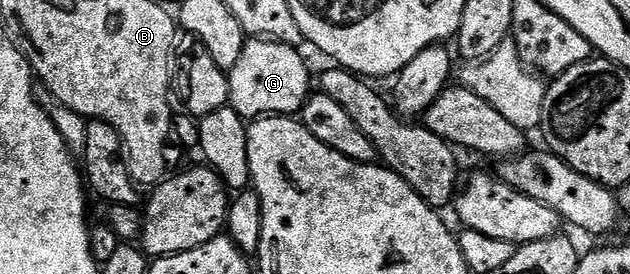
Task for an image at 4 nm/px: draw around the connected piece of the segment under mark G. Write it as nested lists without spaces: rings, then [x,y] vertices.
[[[249,39],[229,74],[229,105],[240,117],[256,119],[274,115],[297,115],[311,96],[309,69],[301,58],[302,50],[282,41]]]

